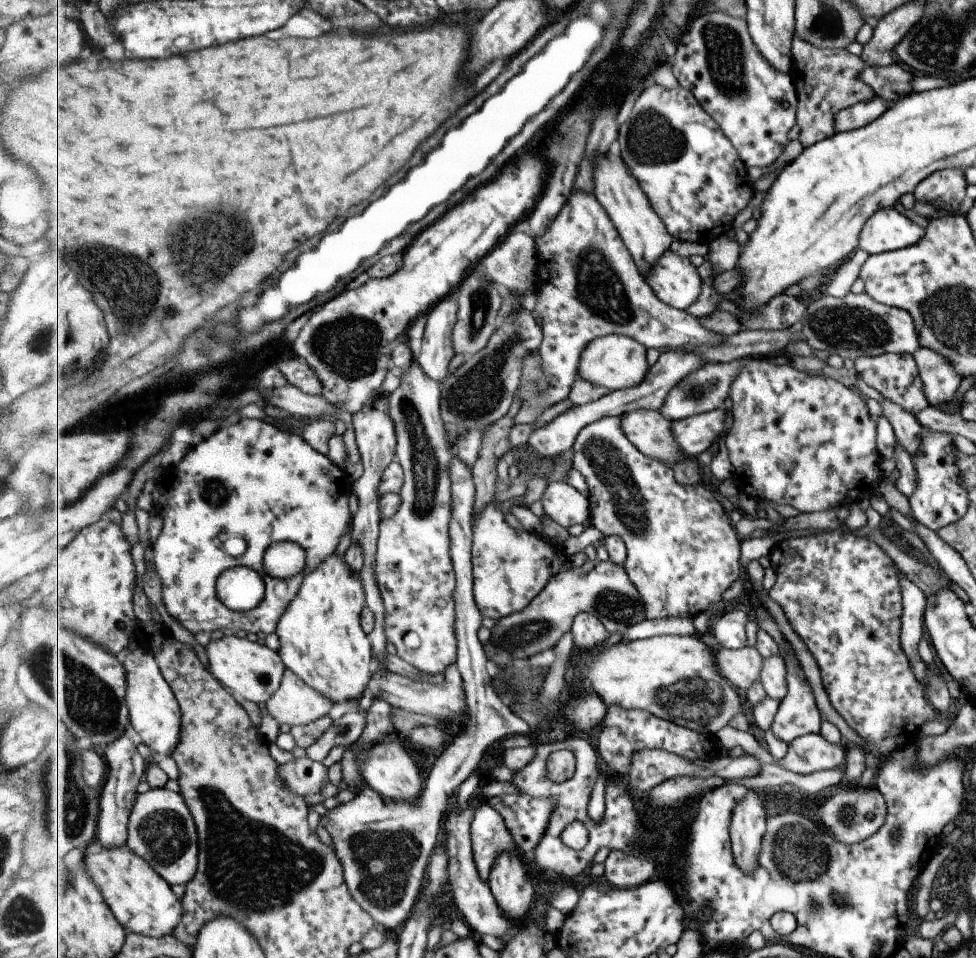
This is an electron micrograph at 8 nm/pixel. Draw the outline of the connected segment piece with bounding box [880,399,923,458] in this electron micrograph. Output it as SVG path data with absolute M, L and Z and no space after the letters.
M883 399L880 407L883 416L891 425L896 444L911 458L915 457L920 452L920 435L923 427L912 414L887 399Z

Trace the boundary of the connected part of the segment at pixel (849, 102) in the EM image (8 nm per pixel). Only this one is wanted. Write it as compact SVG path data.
M797 34L793 51L794 66L791 67L789 76L798 87L798 123L801 127L799 140L806 149L835 133L834 116L837 111L871 100L875 94L858 77L864 67L860 56L853 55L846 49L815 48Z

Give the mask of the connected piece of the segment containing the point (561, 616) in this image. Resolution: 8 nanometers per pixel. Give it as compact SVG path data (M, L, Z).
M599 558L587 561L583 566L574 569L561 570L549 581L549 584L526 606L522 611L510 614L497 620L492 628L490 641L484 644L489 664L493 667L509 667L515 663L527 662L528 658L555 648L563 638L563 634L571 631L575 618L579 613L591 613L606 625L610 633L625 633L628 627L643 622L646 618L645 601L640 596L639 589L626 572L623 565L611 560L604 561Z

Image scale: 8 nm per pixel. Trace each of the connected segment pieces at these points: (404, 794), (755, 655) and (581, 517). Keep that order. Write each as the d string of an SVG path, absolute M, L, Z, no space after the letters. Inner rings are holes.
M381 741L365 751L360 749L360 765L368 786L386 798L414 803L424 791L421 770L417 768L415 760L407 754L407 750L397 742Z
M748 644L742 649L722 648L715 652L719 670L735 687L746 692L752 684L761 681L765 658L757 647Z
M568 482L549 484L541 500L546 516L565 528L584 523L590 518L591 503L588 496Z

